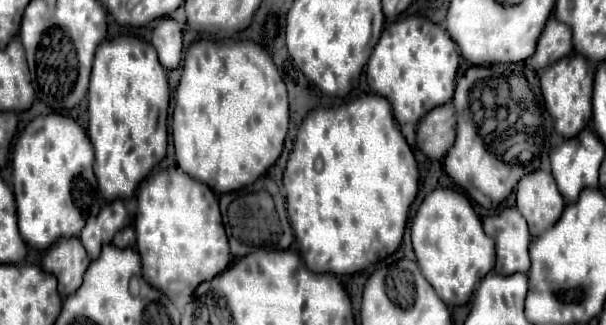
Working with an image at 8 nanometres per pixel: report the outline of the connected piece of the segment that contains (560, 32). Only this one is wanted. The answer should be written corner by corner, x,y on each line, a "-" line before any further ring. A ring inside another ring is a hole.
551,16
547,20
547,26
545,26
539,42
537,42
537,50
531,58
531,66
535,70
545,68
571,52
573,52
571,28
563,22
559,22
555,16

